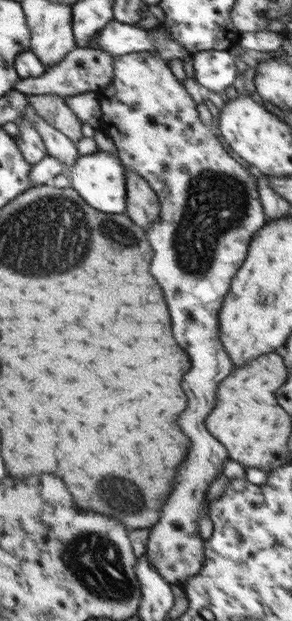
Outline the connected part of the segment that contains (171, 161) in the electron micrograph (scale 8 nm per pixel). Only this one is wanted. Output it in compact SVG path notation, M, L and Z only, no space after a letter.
M153 51L133 52L113 59L112 82L98 92L103 112L99 128L114 141L117 156L125 168L133 170L146 180L158 195L160 214L154 224L146 230L148 242L154 248L150 274L164 290L168 310L172 316L174 338L192 358L192 368L182 382L182 388L188 396L188 406L178 422L180 430L190 440L190 454L178 468L174 490L170 492L158 522L150 528L145 550L148 563L158 569L158 574L163 576L166 582L182 585L202 569L205 559L205 540L200 537L202 510L206 510L208 515L208 506L211 504L208 493L215 490L220 483L224 464L229 460L226 447L204 426L204 418L212 412L216 402L216 388L234 366L219 339L218 316L224 298L230 290L232 279L248 254L252 236L267 224L267 220L259 199L256 173L248 171L228 155L220 140L212 133L212 128L202 123L196 109L197 102L192 100L184 84L181 84L170 71L169 63Z

